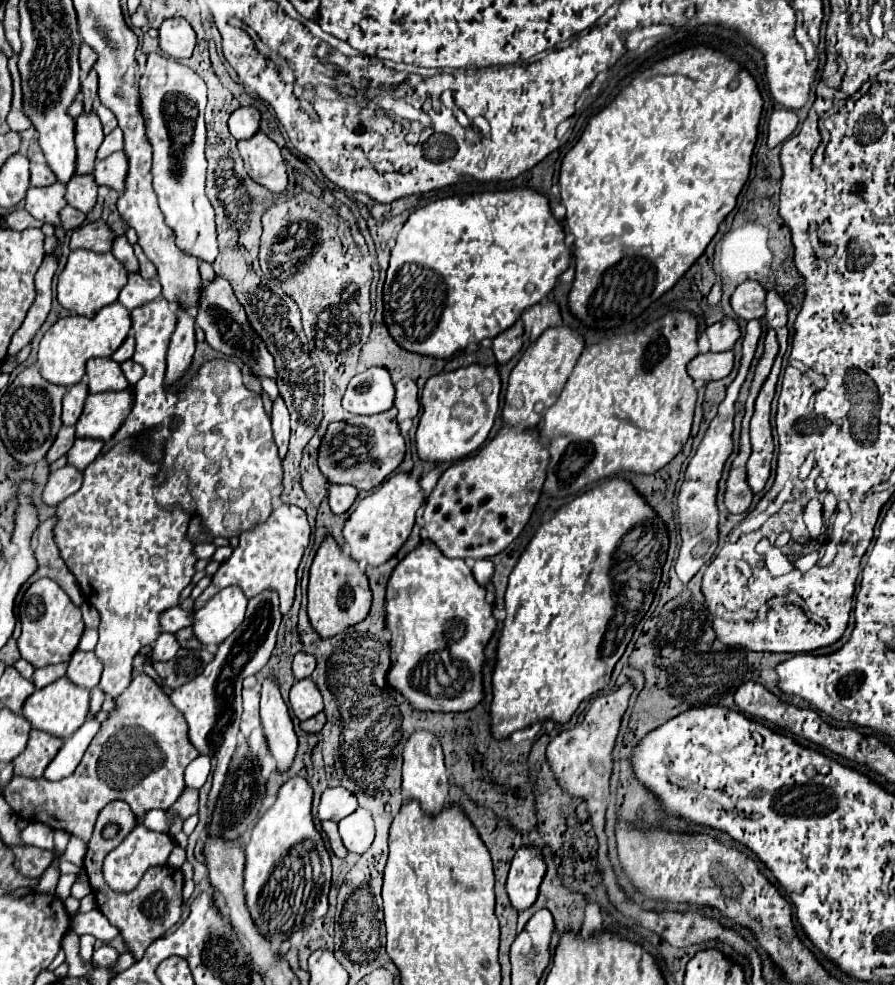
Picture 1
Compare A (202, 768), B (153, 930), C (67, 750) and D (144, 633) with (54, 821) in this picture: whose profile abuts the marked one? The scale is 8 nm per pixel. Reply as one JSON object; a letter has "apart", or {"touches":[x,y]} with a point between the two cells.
{"A":{"touches":[185,769]},"B":{"touches":[104,806]},"C":{"touches":[80,760]},"D":{"touches":[126,686]}}

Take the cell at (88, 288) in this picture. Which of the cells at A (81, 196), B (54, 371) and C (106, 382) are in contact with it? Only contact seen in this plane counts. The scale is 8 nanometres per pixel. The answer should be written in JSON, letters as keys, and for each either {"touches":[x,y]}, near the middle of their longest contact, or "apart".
{"A":"apart","B":{"touches":[96,312]},"C":"apart"}

